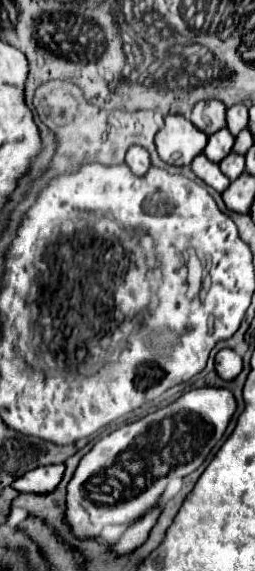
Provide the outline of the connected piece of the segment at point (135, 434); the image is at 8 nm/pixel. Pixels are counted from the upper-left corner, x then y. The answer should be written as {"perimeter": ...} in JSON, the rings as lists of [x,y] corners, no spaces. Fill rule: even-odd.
{"perimeter":[[[225,387],[191,389],[175,403],[101,437],[79,461],[67,485],[65,521],[71,533],[77,539],[93,539],[107,525],[131,523],[147,513],[171,479],[193,473],[207,459],[235,409],[237,401]]]}

